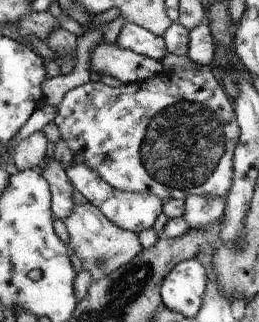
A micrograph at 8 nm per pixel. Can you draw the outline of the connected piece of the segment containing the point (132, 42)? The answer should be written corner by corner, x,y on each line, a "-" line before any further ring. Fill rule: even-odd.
126,23
116,36
116,43
124,49
161,61
168,50
162,36
149,32
135,23

